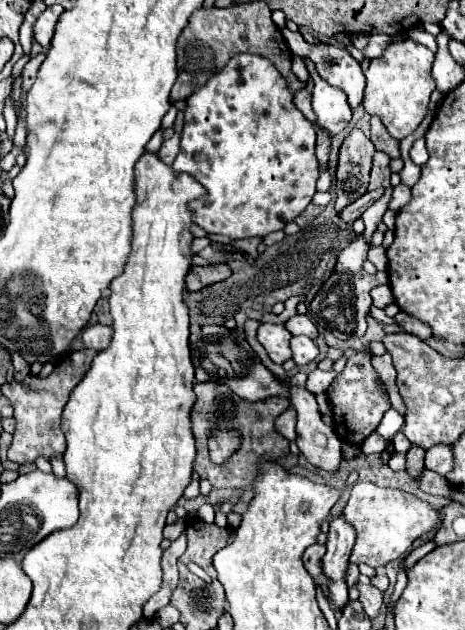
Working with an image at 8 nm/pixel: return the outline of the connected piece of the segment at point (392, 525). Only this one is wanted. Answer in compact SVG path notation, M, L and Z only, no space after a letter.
M358 483L354 485L352 495L344 507L344 519L352 523L358 533L350 563L366 563L376 569L390 561L402 559L420 535L436 527L440 513L428 501L422 501L412 493L400 489L382 489L374 483Z

